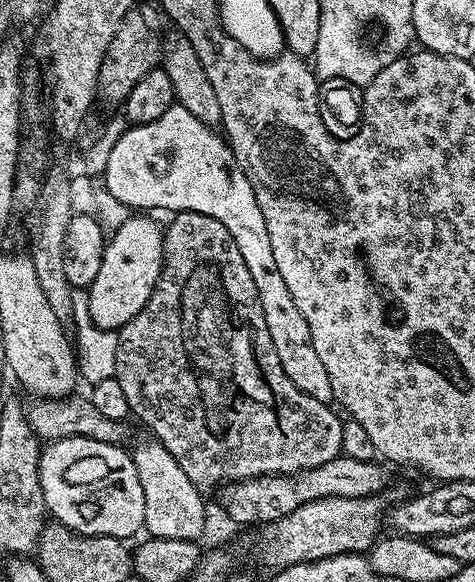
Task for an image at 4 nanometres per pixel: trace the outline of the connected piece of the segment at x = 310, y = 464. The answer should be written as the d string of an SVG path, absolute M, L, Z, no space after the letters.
M178 210L170 218L173 219L170 220L169 226L167 222L164 227L165 243L161 275L151 292L151 300L147 300L143 312L139 312L135 320L131 320L117 331L113 377L117 378L123 387L130 415L134 419L137 417L153 433L150 435L171 452L171 456L178 461L179 467L183 468L191 483L202 492L213 489L216 491L228 483L242 482L245 478L258 478L264 474L298 474L300 470L319 468L321 464L327 464L327 460L342 457L341 445L345 427L342 415L329 402L321 402L315 396L298 388L291 380L291 376L283 372L279 352L275 352L275 340L271 340L271 328L267 328L259 288L255 288L255 280L251 276L251 271L247 269L247 260L243 260L239 248L235 248L231 232L227 232L227 228L223 228L223 224L215 220L215 216L207 216L203 212Z

